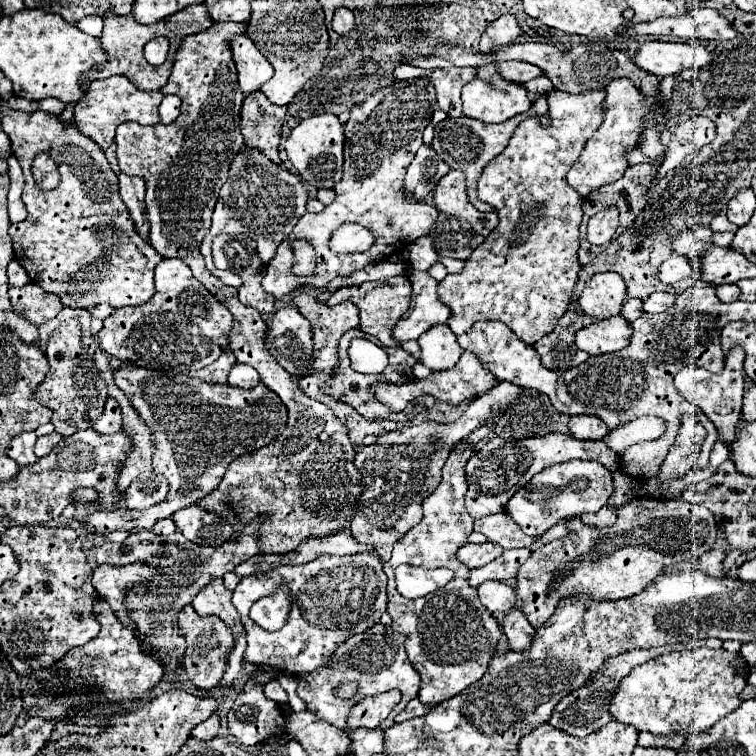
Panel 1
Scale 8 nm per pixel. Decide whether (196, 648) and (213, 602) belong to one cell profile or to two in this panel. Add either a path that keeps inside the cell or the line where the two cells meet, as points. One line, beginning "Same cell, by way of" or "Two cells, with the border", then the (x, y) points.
Two cells, with the border (192, 604), (200, 616), (216, 615), (220, 617), (224, 624), (229, 625), (232, 629), (233, 637), (235, 638)

